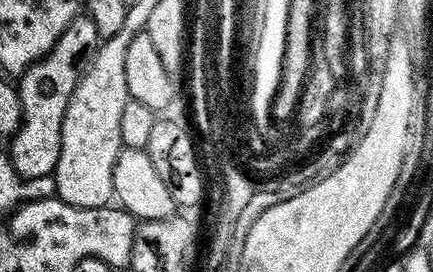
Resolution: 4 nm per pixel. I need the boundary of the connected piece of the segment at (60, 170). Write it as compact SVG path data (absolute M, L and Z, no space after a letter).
M126 25L118 29L114 37L101 42L91 67L81 74L78 85L66 105L66 117L62 117L62 145L54 172L55 194L62 201L75 207L103 207L113 198L114 165L122 150L118 124L122 122L122 109L129 99L126 89L126 49L130 45L133 34L133 28Z

